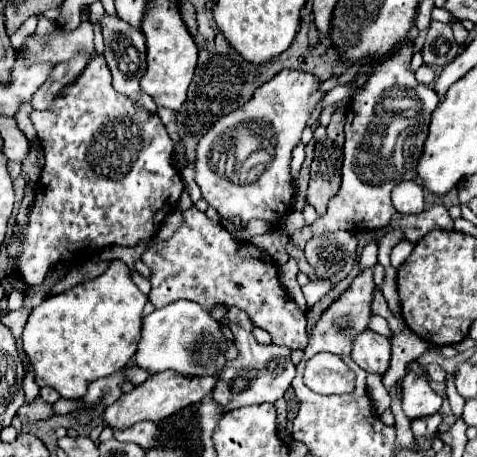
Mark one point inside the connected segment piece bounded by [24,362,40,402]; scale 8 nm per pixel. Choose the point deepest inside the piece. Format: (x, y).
(30, 388)

